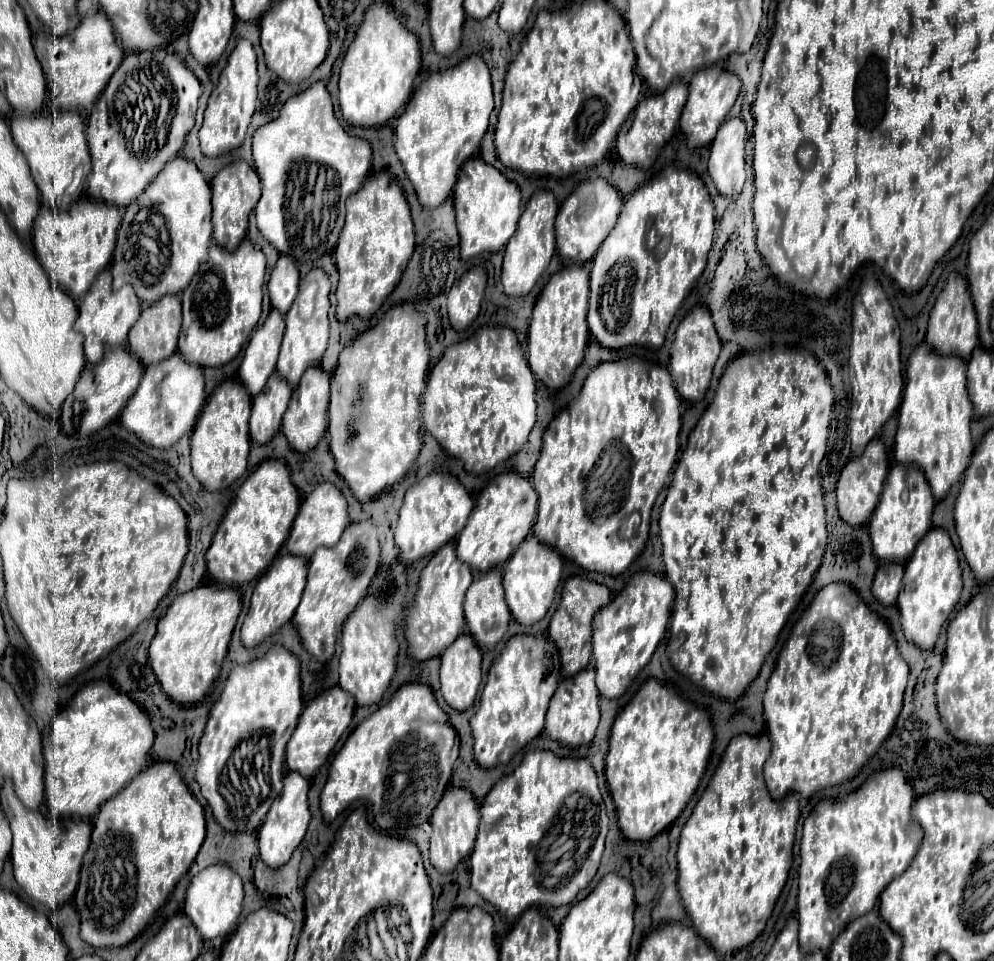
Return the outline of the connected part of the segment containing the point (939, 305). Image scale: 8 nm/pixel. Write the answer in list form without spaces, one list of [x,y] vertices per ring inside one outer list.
[[[950,274],[942,292],[936,298],[936,304],[928,318],[928,332],[926,342],[940,354],[958,354],[964,360],[970,358],[974,346],[978,344],[978,322],[976,322],[976,310],[974,300],[970,294],[970,284],[964,274]]]

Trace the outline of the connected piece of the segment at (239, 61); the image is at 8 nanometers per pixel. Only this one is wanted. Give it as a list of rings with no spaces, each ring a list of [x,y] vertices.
[[[238,40],[236,48],[232,50],[232,54],[220,74],[218,86],[214,88],[214,92],[208,100],[208,108],[204,112],[204,122],[200,128],[200,146],[206,156],[214,158],[214,156],[218,156],[222,152],[230,152],[232,148],[242,144],[242,140],[246,136],[246,128],[248,128],[250,118],[256,108],[256,94],[258,94],[256,84],[258,84],[256,52],[248,40]]]

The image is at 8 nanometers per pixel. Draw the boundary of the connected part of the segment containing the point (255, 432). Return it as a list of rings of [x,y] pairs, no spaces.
[[[274,372],[260,394],[254,396],[250,416],[250,436],[258,444],[266,444],[280,428],[282,414],[286,412],[292,388],[288,382]]]

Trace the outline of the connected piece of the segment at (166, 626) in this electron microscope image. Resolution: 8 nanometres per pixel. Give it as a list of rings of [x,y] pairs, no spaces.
[[[202,584],[184,594],[178,594],[160,618],[156,636],[150,644],[150,666],[162,686],[176,702],[194,704],[206,696],[216,680],[228,642],[240,614],[240,596],[230,586]]]

